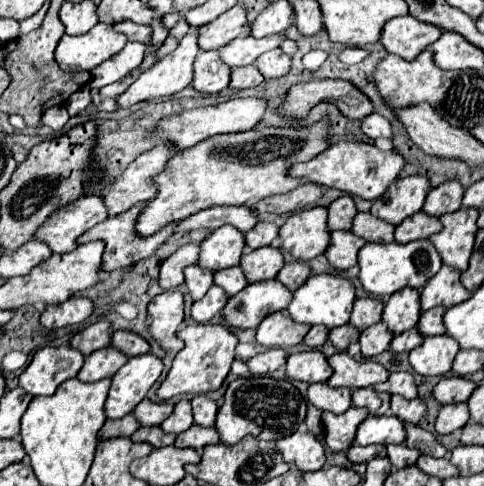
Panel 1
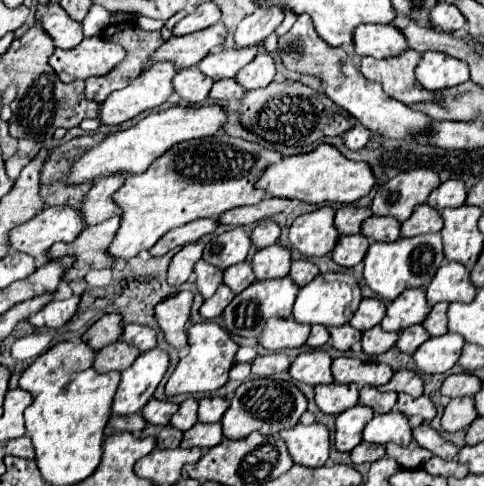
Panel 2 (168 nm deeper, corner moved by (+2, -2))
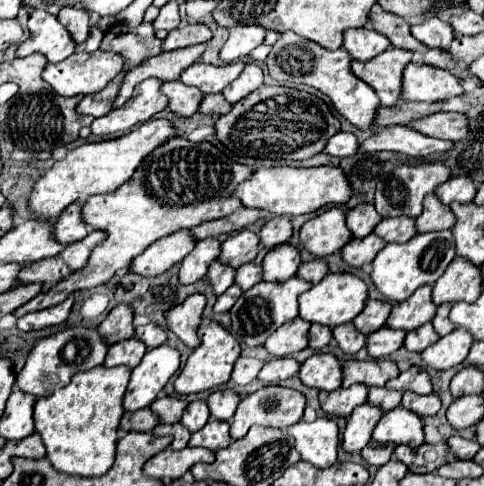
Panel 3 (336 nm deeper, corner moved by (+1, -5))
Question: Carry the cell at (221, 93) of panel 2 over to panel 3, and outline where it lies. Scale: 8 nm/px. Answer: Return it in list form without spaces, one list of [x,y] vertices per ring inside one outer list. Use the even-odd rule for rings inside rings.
[[[215,93],[215,95],[205,95],[199,111],[201,113],[219,113],[219,115],[223,115],[223,113],[229,113],[231,107],[233,105],[229,101],[225,101],[223,93]]]

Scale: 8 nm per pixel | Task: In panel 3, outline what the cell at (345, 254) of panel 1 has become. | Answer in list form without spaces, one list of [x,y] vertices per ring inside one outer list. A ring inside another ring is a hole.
[[[369,233],[367,237],[361,239],[351,239],[343,249],[341,257],[349,267],[363,267],[365,263],[371,263],[375,255],[385,247],[385,241],[379,239],[377,235]]]

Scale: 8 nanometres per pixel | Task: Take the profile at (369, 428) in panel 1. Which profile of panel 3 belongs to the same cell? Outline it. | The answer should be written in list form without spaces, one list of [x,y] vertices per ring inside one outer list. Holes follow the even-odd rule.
[[[395,407],[393,411],[383,413],[373,431],[373,441],[419,447],[423,443],[421,419],[405,407]]]

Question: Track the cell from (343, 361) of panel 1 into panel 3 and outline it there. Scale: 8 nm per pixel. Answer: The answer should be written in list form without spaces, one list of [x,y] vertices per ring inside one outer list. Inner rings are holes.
[[[349,359],[341,365],[343,369],[343,387],[351,387],[355,383],[363,383],[367,387],[377,385],[383,387],[389,379],[399,375],[399,369],[393,361],[387,359],[369,359],[369,361],[355,361]]]

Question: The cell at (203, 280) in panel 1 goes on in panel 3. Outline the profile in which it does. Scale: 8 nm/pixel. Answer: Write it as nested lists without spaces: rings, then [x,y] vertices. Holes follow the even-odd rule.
[[[213,261],[209,265],[209,271],[207,271],[207,279],[213,287],[213,293],[215,295],[221,295],[225,293],[231,285],[233,285],[233,279],[235,279],[235,269],[227,267],[227,265],[221,265],[219,261]]]

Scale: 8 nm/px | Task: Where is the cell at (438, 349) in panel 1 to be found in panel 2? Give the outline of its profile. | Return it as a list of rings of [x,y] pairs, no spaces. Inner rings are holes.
[[[454,332],[436,336],[436,338],[428,338],[414,352],[414,362],[420,372],[442,374],[458,362],[462,354],[462,346],[464,346],[464,338],[460,338],[460,334],[454,334]]]

